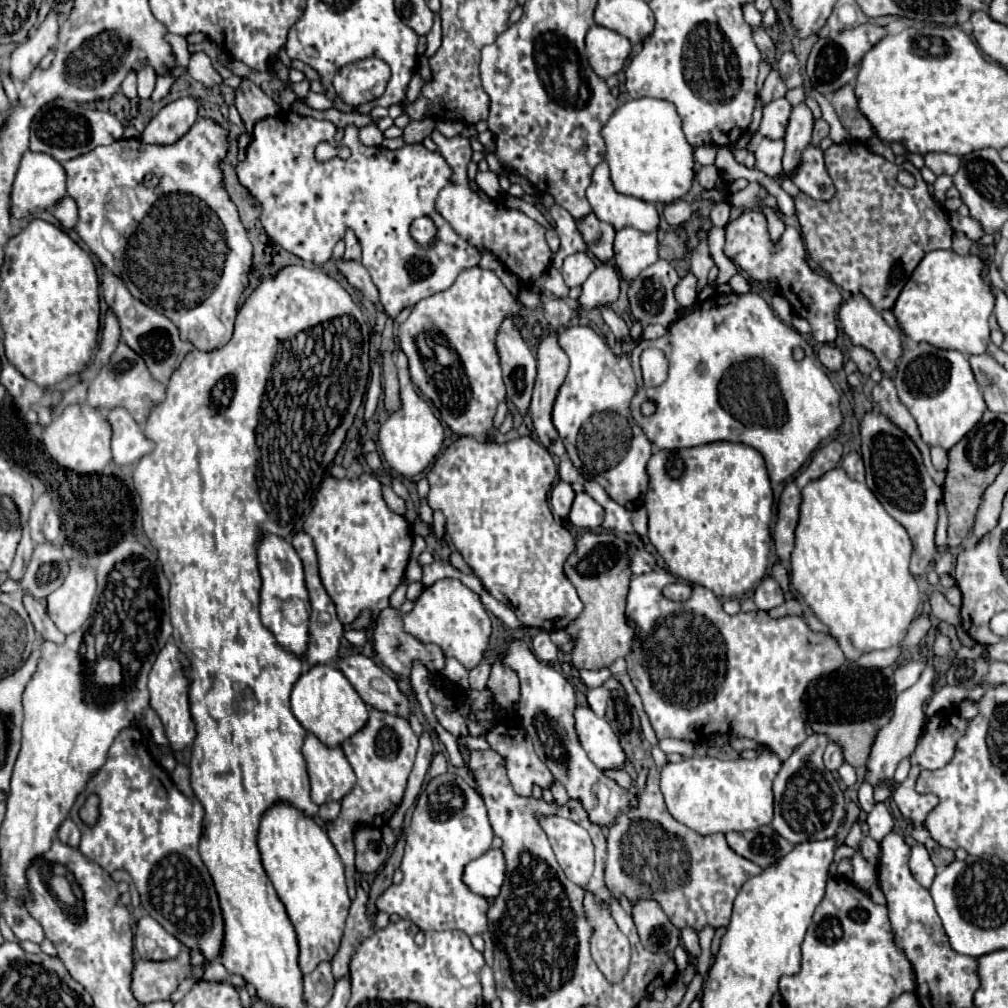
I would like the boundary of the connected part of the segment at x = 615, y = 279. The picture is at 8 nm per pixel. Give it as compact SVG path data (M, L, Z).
M597 265L597 269L587 277L587 281L581 285L579 295L579 307L585 311L591 311L595 307L605 307L617 301L619 297L619 273L611 265Z

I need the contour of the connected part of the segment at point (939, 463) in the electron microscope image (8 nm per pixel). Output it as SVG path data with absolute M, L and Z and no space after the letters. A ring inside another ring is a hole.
M931 447L931 463L935 469L943 471L947 467L947 451L939 447Z

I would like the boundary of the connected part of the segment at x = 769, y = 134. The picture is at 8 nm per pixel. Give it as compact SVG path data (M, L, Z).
M787 99L771 101L763 109L763 121L759 125L759 135L767 139L783 139L789 115L791 115L791 105Z

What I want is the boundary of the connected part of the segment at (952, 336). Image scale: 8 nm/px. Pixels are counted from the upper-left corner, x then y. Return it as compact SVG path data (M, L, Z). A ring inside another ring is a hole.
M929 251L917 271L899 293L893 315L899 329L913 341L927 341L937 349L955 349L963 355L979 355L989 345L989 315L995 297L983 281L983 261L977 255L957 255L953 251Z

